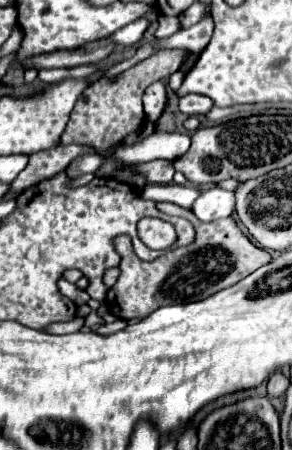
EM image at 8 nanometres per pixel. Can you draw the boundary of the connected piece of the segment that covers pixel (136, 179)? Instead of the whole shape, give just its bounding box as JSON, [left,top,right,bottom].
[60,50,188,188]

